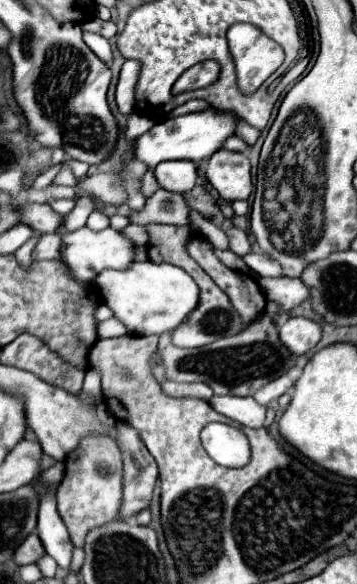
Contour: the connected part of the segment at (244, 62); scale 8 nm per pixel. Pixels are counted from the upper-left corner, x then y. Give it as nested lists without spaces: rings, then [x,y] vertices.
[[[233,24],[227,32],[227,42],[237,66],[237,86],[247,96],[253,94],[285,58],[277,42],[249,24]]]

